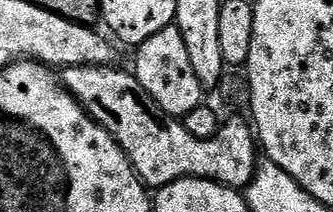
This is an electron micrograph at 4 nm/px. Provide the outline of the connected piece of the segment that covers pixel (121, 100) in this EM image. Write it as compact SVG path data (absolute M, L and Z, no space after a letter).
M112 64L107 66L65 66L62 70L62 81L64 87L80 102L81 108L103 130L110 132L113 140L126 152L126 156L132 161L132 166L136 170L136 175L143 180L145 186L159 188L179 178L210 178L213 182L222 183L223 186L231 186L233 190L243 191L252 183L258 165L258 157L256 158L258 139L253 127L247 121L245 121L246 123L225 121L221 125L220 131L213 138L208 138L204 142L189 134L181 133L179 135L180 154L172 154L173 123L168 120L156 122L158 111L155 102L146 91L134 88L134 78L129 71L127 74L124 70L115 70L116 68Z

